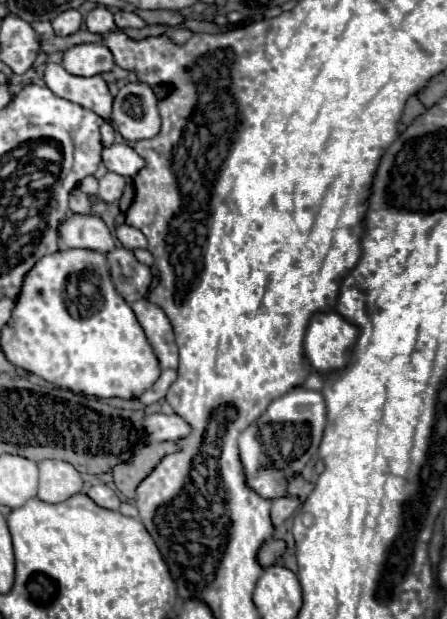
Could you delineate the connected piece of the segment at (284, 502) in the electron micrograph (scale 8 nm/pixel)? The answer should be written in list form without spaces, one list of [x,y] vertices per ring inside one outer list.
[[[283,496],[283,498],[275,500],[271,504],[271,522],[273,522],[273,526],[281,526],[295,512],[297,506],[299,506],[299,500],[291,498],[291,496]]]

